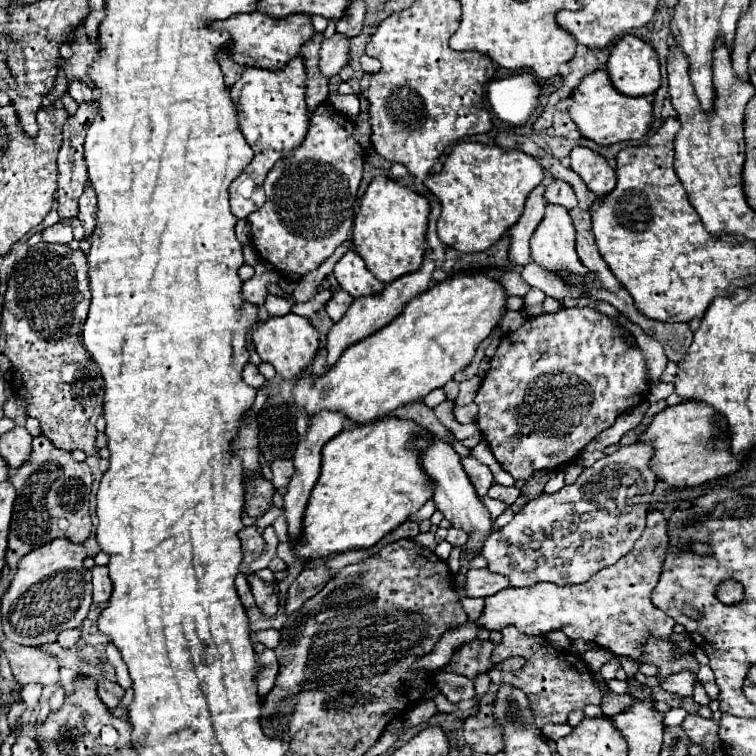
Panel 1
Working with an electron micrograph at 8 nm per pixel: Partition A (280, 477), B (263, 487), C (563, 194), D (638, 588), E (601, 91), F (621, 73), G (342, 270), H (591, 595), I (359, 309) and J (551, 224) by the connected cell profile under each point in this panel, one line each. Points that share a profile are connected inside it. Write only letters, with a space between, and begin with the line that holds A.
A
B
C
D H
E
F
G
I
J

